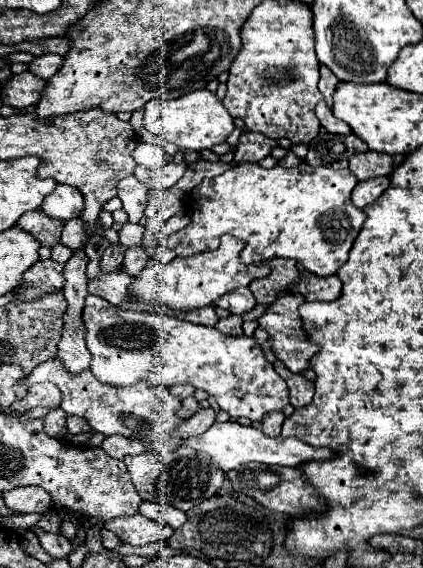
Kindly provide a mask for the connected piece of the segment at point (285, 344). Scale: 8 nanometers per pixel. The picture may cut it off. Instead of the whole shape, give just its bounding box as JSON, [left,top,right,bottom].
[257,293,317,373]

